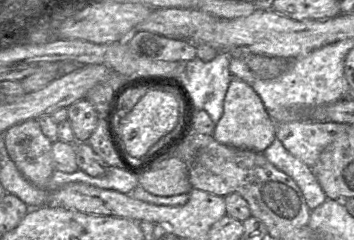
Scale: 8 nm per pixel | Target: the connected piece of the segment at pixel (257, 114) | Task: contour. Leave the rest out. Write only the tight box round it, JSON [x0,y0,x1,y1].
[212,76,276,152]

